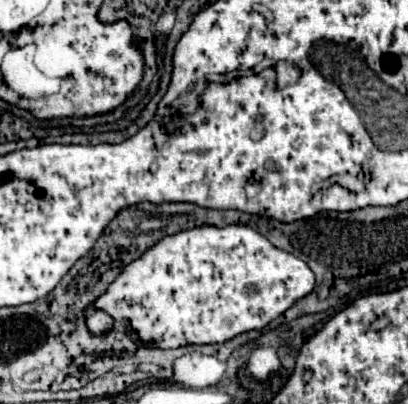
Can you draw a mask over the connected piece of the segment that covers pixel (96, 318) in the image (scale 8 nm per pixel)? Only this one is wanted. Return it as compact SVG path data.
M94 312L88 316L88 328L90 332L108 332L110 328L114 328L114 320L110 320L110 316L106 312Z

